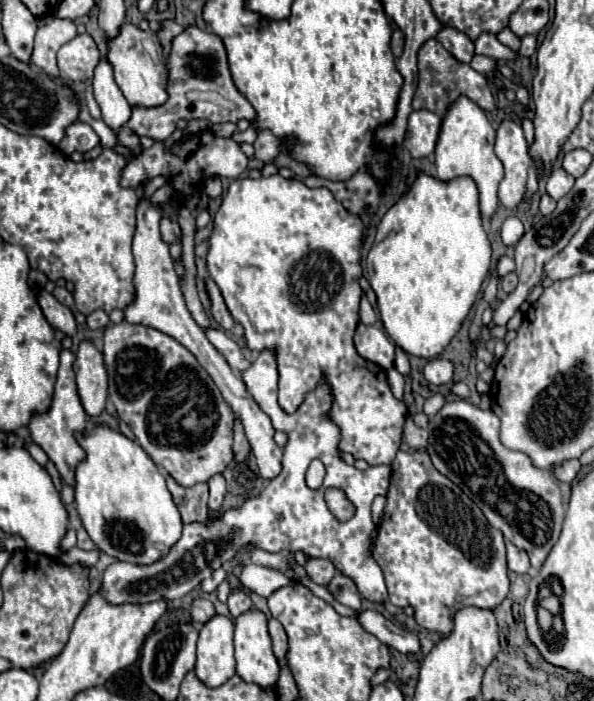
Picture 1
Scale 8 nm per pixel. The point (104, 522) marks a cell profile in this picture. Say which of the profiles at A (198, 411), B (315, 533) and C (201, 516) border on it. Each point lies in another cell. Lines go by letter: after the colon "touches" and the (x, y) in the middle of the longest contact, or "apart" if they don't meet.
A: touches (149, 456)
B: touches (158, 559)
C: touches (172, 498)

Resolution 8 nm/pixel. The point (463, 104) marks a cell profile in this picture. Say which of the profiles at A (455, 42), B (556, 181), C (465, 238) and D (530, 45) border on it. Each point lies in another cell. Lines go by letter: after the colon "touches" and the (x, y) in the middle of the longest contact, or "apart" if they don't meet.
A: apart
B: apart
C: touches (474, 184)
D: apart

